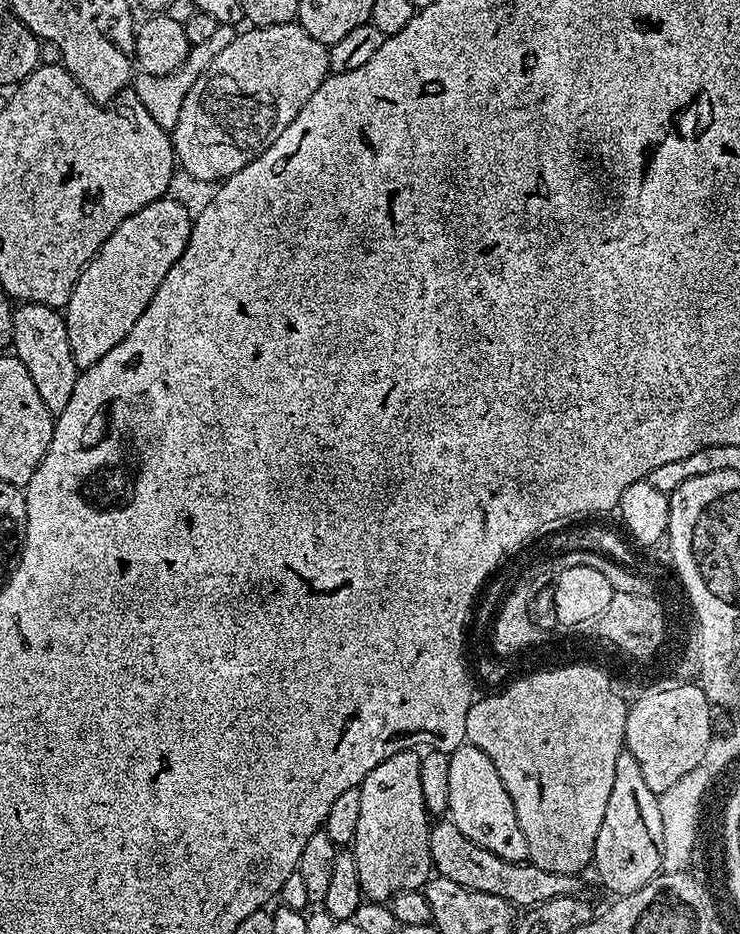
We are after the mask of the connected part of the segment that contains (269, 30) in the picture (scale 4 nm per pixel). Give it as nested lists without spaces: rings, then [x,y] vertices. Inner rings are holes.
[[[299,22],[261,28],[252,26],[247,30],[249,32],[241,36],[240,33],[233,35],[230,46],[217,54],[194,86],[190,86],[182,102],[182,111],[178,113],[178,122],[170,129],[177,165],[196,180],[223,182],[257,160],[274,138],[298,118],[298,110],[310,102],[310,94],[314,94],[330,75],[327,47],[318,42],[318,38],[310,38]]]

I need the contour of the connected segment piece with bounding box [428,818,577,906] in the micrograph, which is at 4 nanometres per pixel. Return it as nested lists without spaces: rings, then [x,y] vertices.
[[[440,818],[429,827],[430,858],[435,875],[450,878],[450,882],[458,882],[458,886],[478,890],[486,894],[498,894],[498,898],[506,898],[514,906],[535,906],[545,904],[555,896],[573,895],[577,877],[572,874],[547,872],[531,862],[513,862],[498,858],[490,850],[470,842],[454,826],[451,818]]]

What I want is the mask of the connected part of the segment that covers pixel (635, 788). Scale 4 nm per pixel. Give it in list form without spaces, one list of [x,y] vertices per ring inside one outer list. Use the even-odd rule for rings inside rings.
[[[627,750],[618,754],[618,763],[614,765],[614,786],[610,789],[610,798],[606,802],[606,814],[602,818],[602,830],[598,830],[598,838],[594,842],[592,864],[596,868],[596,876],[604,883],[613,897],[634,894],[634,890],[642,890],[646,882],[650,882],[662,871],[662,810],[659,795],[646,786],[642,779],[642,769]]]

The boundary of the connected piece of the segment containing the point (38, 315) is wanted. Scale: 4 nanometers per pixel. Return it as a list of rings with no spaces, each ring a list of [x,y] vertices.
[[[17,303],[13,307],[14,314],[14,338],[12,339],[11,351],[30,370],[30,378],[34,381],[34,387],[38,389],[38,395],[42,402],[46,402],[46,410],[52,412],[53,417],[62,414],[70,402],[70,394],[74,394],[74,382],[78,375],[78,369],[74,362],[74,354],[70,350],[70,334],[66,334],[66,322],[63,315],[57,309],[41,304]]]

